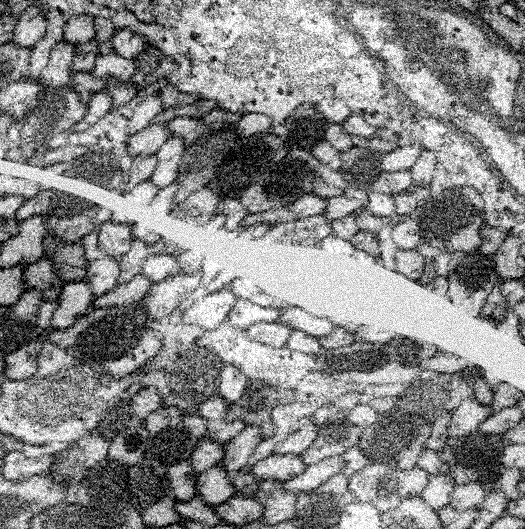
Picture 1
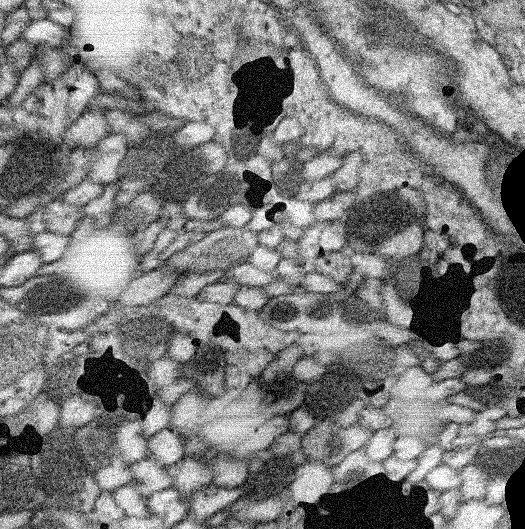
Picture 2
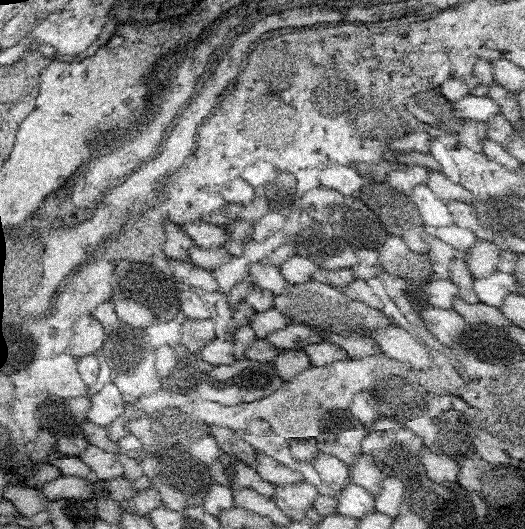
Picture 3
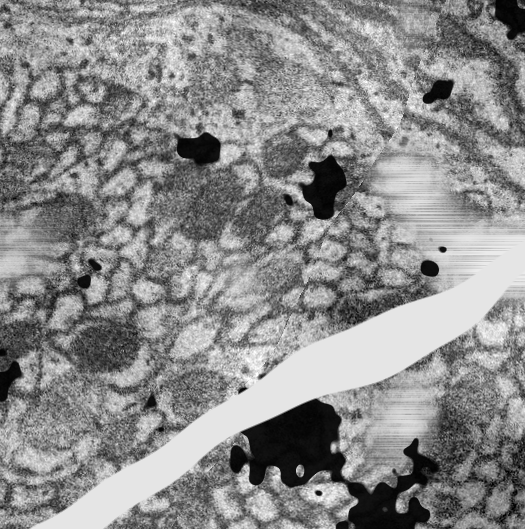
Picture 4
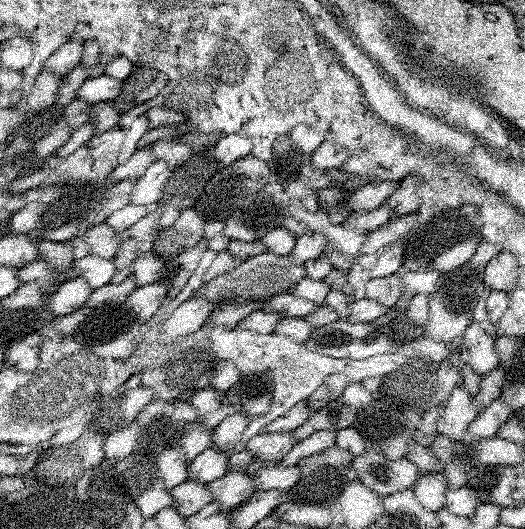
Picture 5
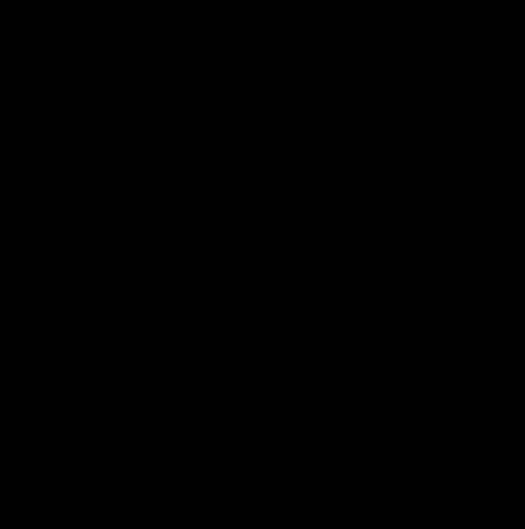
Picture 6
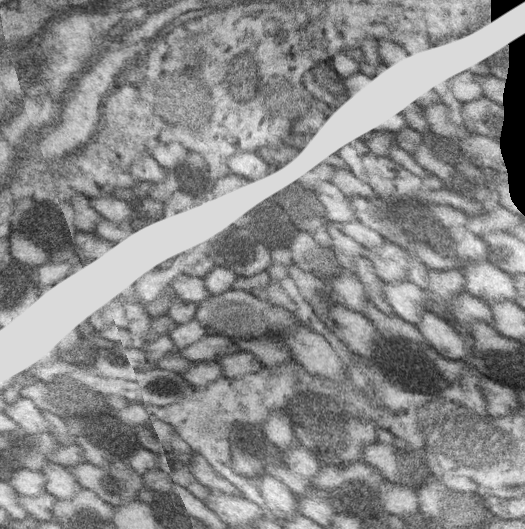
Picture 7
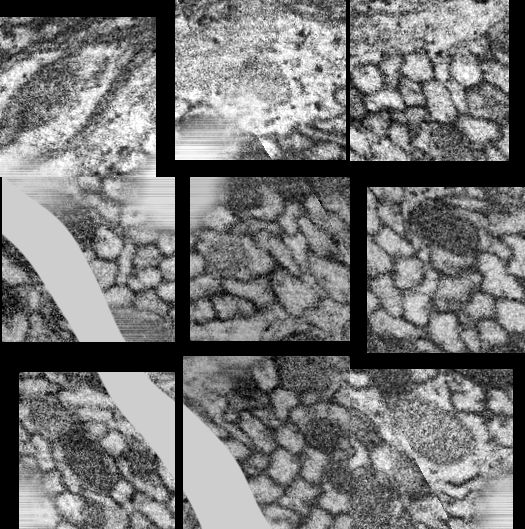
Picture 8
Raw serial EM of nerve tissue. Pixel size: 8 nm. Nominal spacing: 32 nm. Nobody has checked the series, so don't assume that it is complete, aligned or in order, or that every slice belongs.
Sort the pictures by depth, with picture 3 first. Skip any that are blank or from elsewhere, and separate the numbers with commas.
3, 5, 7, 2, 4, 1, 8

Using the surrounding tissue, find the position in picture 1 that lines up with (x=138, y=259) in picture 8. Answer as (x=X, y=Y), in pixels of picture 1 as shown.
(x=377, y=243)

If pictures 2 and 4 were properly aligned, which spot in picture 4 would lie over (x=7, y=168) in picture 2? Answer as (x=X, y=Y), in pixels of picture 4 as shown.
(x=38, y=222)

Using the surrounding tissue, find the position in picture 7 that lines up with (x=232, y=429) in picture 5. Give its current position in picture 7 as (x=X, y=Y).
(x=277, y=496)

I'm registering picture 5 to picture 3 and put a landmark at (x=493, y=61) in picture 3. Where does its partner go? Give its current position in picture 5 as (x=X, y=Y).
(x=78, y=44)

